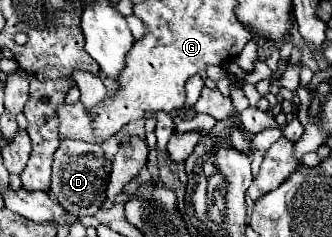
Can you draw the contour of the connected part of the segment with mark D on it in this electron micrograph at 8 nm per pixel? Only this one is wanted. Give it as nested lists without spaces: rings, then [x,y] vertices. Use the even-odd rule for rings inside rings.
[[[62,141],[54,153],[52,165],[52,195],[74,217],[94,215],[106,199],[106,187],[110,179],[110,161],[104,157],[102,147],[82,141]]]

